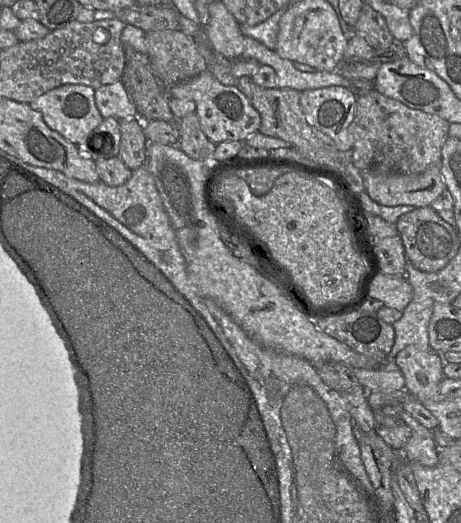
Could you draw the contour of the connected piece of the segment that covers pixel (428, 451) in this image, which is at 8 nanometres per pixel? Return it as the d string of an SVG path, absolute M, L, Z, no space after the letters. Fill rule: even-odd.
M405 410L399 417L413 429L412 438L403 449L405 460L418 462L427 467L436 466L439 463L439 447L434 439L433 430L423 426Z

